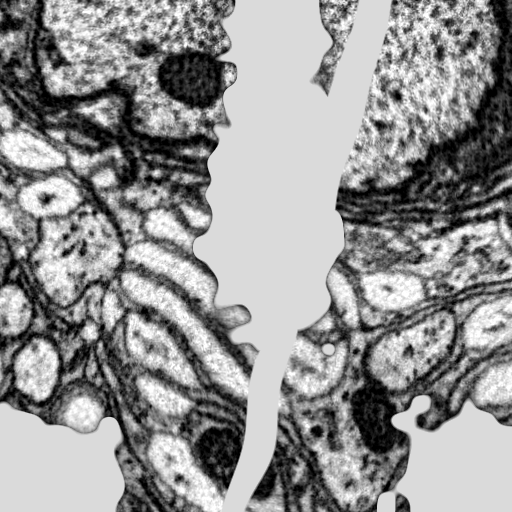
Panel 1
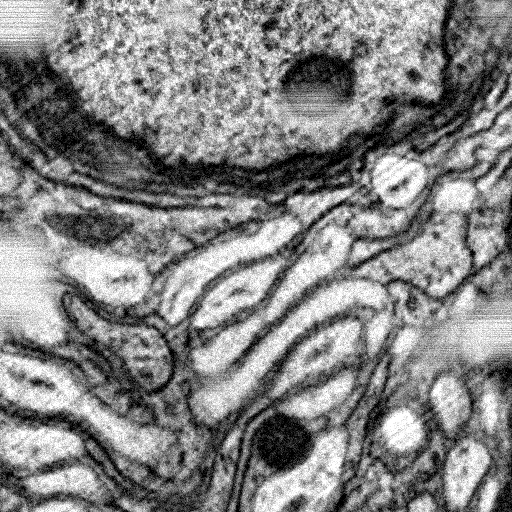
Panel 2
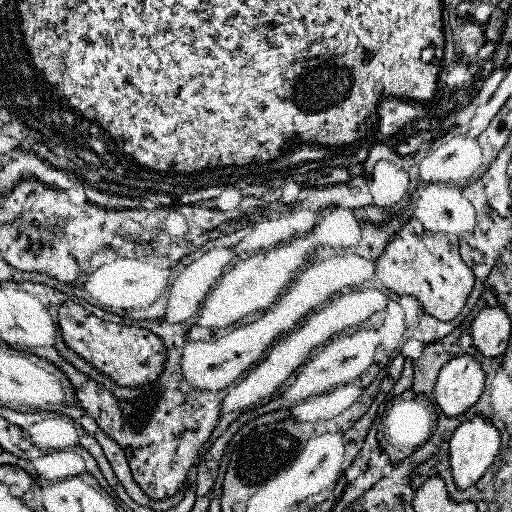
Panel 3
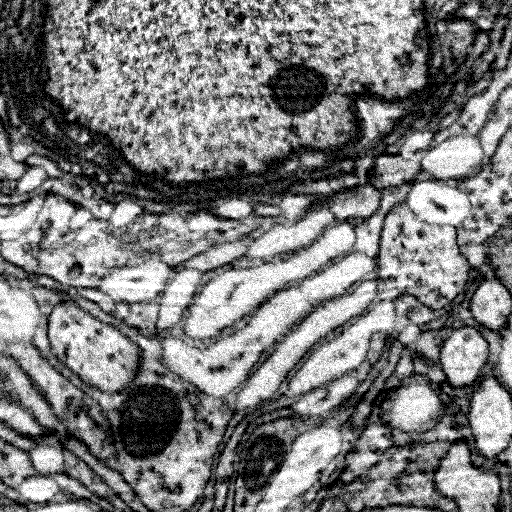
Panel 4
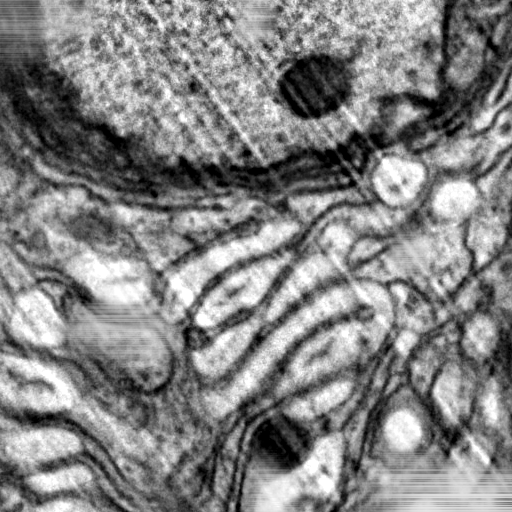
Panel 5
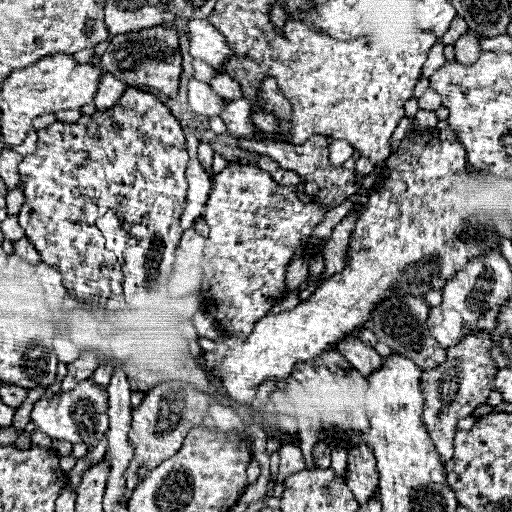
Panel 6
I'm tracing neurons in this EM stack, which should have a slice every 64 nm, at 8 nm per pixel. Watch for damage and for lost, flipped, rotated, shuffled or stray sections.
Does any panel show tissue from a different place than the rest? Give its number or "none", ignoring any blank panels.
6

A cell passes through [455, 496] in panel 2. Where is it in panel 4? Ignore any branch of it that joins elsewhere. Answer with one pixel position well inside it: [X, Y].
[494, 419]

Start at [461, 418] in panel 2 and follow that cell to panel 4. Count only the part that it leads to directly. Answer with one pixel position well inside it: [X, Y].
[463, 356]

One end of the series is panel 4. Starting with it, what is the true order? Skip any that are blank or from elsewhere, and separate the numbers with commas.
4, 1, 3, 5, 2

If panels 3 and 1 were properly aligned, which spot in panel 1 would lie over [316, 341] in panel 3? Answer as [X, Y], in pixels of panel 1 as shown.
[180, 322]

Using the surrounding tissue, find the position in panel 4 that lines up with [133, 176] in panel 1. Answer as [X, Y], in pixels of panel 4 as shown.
[368, 184]

